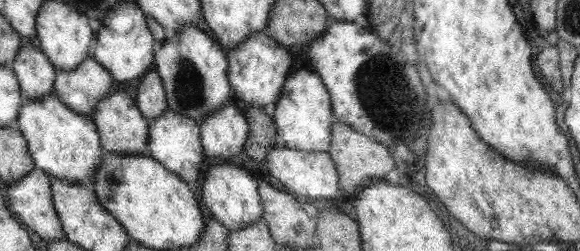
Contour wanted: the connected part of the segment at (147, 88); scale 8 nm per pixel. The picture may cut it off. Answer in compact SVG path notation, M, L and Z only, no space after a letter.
M151 70L143 76L143 80L139 81L135 102L138 103L138 109L142 111L148 123L158 120L169 109L165 87L155 70Z

